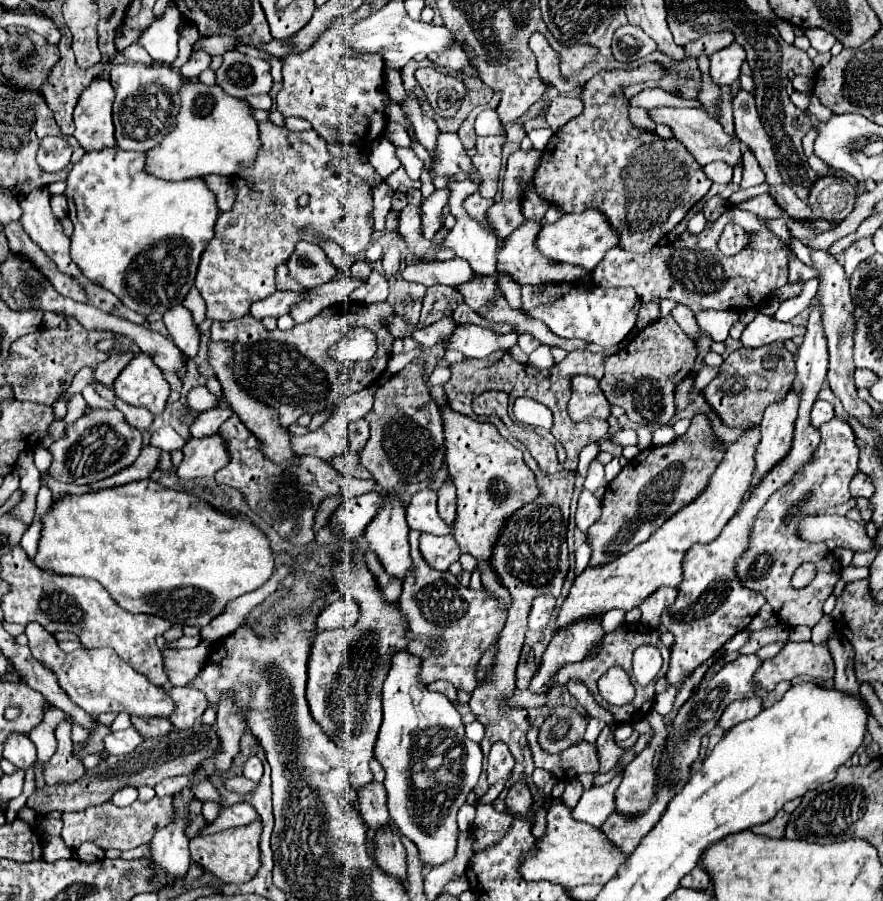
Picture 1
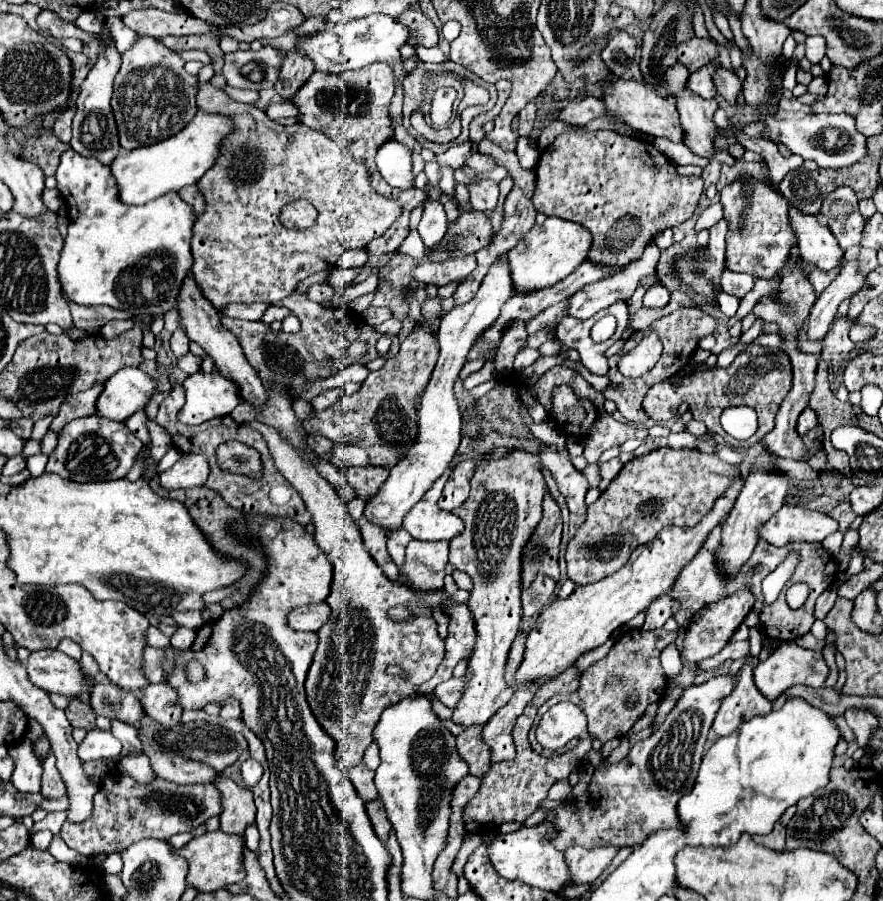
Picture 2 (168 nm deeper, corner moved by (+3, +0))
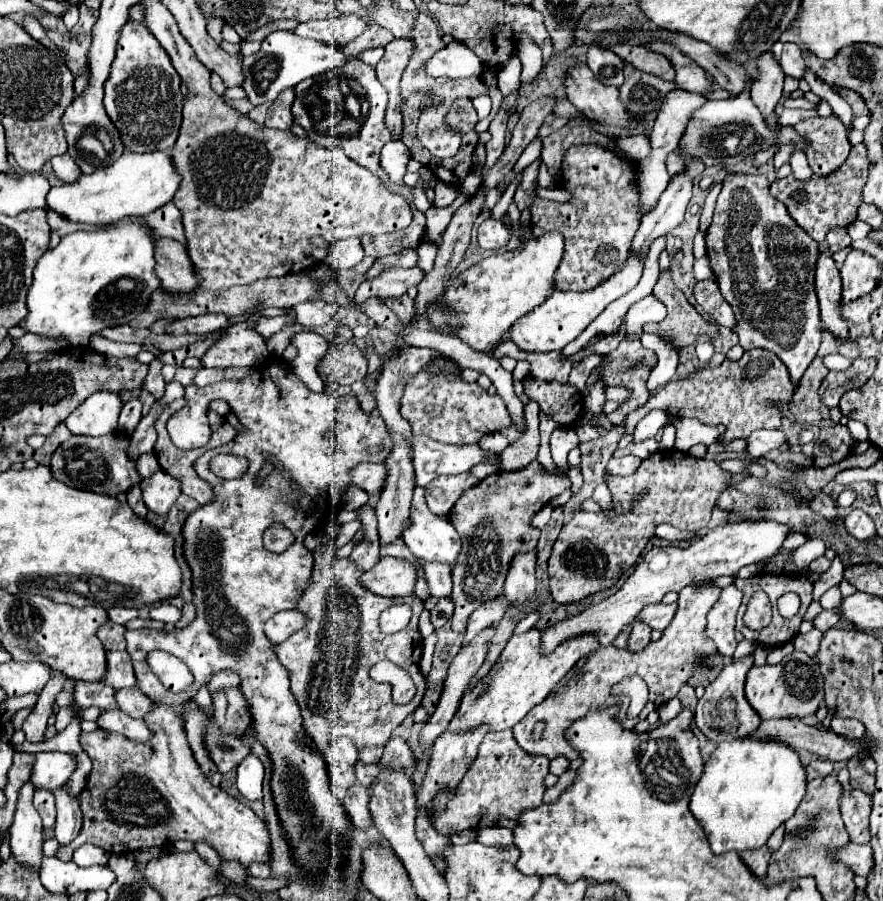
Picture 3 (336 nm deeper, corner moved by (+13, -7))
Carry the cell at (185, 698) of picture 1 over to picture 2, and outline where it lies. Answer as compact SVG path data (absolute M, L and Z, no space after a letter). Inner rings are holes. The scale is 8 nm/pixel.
M149 684L141 688L141 694L141 704L147 716L151 716L165 728L179 724L183 708L177 702L177 692L169 684Z

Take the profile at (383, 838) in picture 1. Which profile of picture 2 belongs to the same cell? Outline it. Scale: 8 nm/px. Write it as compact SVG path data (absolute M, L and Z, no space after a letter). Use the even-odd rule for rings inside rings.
M375 798L375 800L369 800L365 802L365 808L367 808L367 814L369 814L369 820L375 828L375 834L381 842L387 842L387 836L391 832L391 822L387 820L387 814L385 814L385 808L383 808L383 802L381 798Z

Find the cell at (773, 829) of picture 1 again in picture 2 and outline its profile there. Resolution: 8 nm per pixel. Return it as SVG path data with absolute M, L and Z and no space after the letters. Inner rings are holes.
M777 822L777 826L765 834L765 836L757 836L753 838L757 844L769 848L769 850L775 850L775 852L783 852L785 850L785 828Z

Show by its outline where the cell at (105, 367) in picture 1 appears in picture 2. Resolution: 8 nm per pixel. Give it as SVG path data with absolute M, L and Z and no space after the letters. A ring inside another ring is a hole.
M95 386L93 390L85 390L85 394L69 396L61 406L59 416L53 418L49 430L59 434L67 422L71 422L75 418L91 416L93 414L93 402L97 402L97 394L101 394L101 390L103 390L103 386Z

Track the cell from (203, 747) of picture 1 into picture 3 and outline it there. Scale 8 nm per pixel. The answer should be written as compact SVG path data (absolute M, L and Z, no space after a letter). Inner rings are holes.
M215 727L207 729L203 743L209 753L209 759L217 765L219 773L227 773L229 769L237 767L249 753L249 749L239 737L225 735Z

